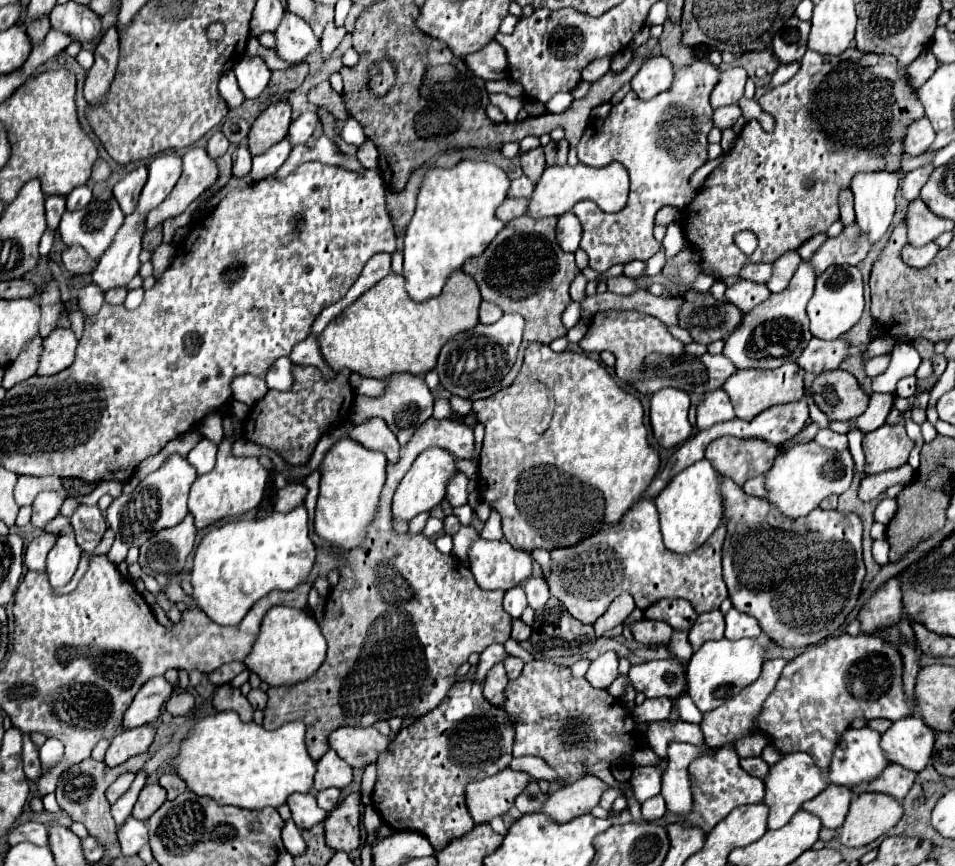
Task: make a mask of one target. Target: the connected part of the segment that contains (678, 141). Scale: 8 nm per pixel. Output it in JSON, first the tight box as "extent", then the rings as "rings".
{"extent":[556,60,720,272],"rings":[[[696,60],[694,64],[684,66],[676,72],[670,90],[666,90],[666,92],[662,92],[656,98],[646,100],[646,102],[640,100],[630,90],[622,102],[612,106],[608,118],[604,118],[592,126],[588,124],[580,144],[576,146],[578,160],[582,164],[594,166],[594,168],[602,168],[602,166],[608,166],[612,162],[620,162],[628,170],[628,176],[630,176],[630,194],[628,194],[628,204],[624,206],[624,210],[620,210],[616,214],[602,212],[594,202],[578,202],[572,208],[572,212],[578,218],[572,212],[562,214],[558,218],[556,242],[560,244],[560,248],[564,252],[576,252],[580,246],[590,256],[590,268],[596,272],[604,272],[614,264],[626,264],[630,260],[646,262],[658,250],[662,250],[662,242],[658,242],[652,236],[654,216],[662,206],[674,206],[674,208],[682,210],[696,196],[696,190],[690,186],[690,176],[700,166],[704,166],[708,162],[708,134],[714,128],[714,122],[712,122],[714,110],[712,110],[708,98],[710,98],[712,88],[716,86],[718,78],[720,78],[720,72],[716,66],[712,66],[708,60]]]}

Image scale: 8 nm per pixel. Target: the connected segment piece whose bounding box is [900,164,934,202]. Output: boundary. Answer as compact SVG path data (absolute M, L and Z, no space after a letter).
M926 164L926 166L916 168L916 170L912 170L912 172L908 172L908 174L904 176L900 190L902 190L902 196L904 196L908 202L920 196L920 188L922 188L924 182L930 178L932 170L934 170L934 166L932 166L932 164Z

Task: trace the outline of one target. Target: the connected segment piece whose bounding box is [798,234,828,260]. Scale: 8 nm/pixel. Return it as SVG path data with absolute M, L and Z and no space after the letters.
M816 234L814 238L810 238L808 242L804 242L800 248L798 248L798 254L802 260L810 260L814 256L814 252L828 240L828 234Z

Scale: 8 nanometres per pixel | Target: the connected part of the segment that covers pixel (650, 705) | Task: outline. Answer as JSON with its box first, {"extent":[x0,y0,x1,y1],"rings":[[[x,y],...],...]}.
{"extent":[632,698,672,724],"rings":[[[650,698],[644,704],[636,706],[632,716],[638,724],[640,722],[660,722],[668,718],[670,708],[672,708],[672,702],[668,698]]]}

